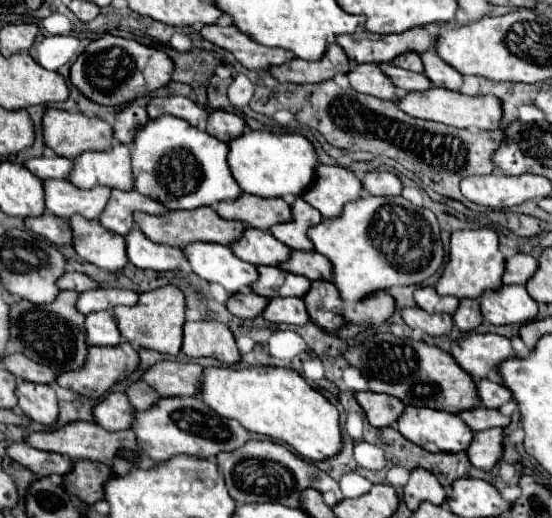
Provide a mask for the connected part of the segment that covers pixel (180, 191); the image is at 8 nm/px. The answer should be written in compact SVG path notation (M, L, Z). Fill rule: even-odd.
M175 116L149 120L133 142L133 174L135 190L165 204L169 210L193 210L199 206L215 206L215 202L237 200L241 188L235 182L229 162L229 146L207 132L193 128Z

